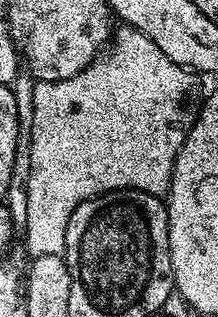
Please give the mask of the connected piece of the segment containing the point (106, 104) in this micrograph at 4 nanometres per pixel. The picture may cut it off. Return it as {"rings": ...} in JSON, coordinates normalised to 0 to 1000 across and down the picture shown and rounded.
{"rings":[[[537,82],[505,136],[509,145],[445,174],[376,230],[261,262],[170,259],[156,281],[151,445],[138,457],[147,543],[119,697],[101,710],[133,808],[294,801],[321,672],[339,672],[376,634],[436,615],[491,615],[505,603],[578,599],[752,621],[789,584],[807,498],[881,404],[890,350],[862,341],[862,309],[899,274],[904,240],[858,211],[780,192],[670,104],[610,85]]]}

